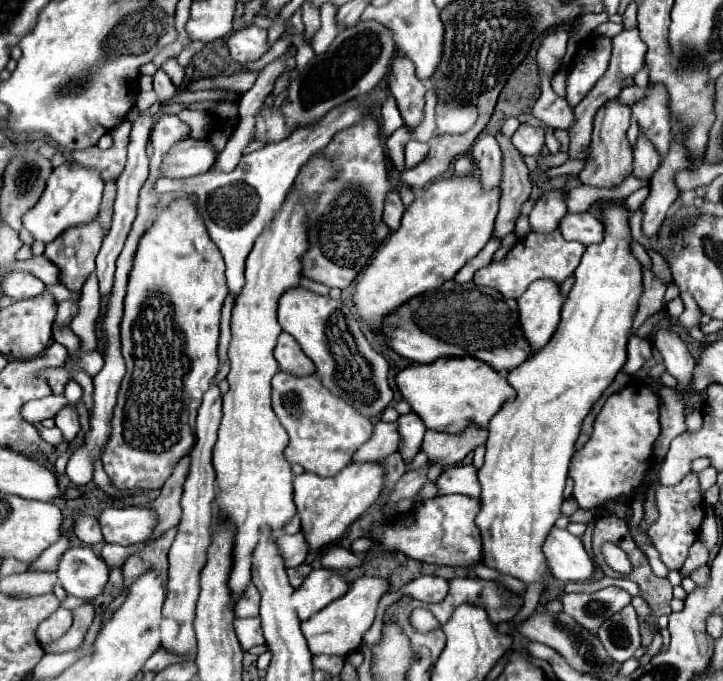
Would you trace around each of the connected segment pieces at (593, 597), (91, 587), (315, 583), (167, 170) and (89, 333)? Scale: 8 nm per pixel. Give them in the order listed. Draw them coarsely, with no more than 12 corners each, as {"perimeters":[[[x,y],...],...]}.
{"perimeters":[[[616,586],[566,594],[564,612],[596,632],[632,596]],[[88,546],[60,558],[62,588],[82,600],[96,598],[108,566]],[[318,568],[292,594],[300,620],[346,594],[338,572]],[[184,138],[162,160],[162,176],[190,178],[216,162],[210,140]],[[90,274],[70,322],[86,350],[98,348],[98,280]]]}

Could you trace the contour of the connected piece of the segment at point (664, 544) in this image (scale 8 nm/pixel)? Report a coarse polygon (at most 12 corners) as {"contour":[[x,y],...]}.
{"contour":[[698,474],[656,490],[648,536],[680,570],[704,520]]}

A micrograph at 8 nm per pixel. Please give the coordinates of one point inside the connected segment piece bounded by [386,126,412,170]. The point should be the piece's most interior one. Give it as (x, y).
(395, 144)

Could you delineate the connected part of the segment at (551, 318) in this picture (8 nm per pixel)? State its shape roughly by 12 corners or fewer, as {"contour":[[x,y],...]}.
{"contour":[[554,280],[518,298],[522,332],[534,352],[556,332],[566,298]]}

